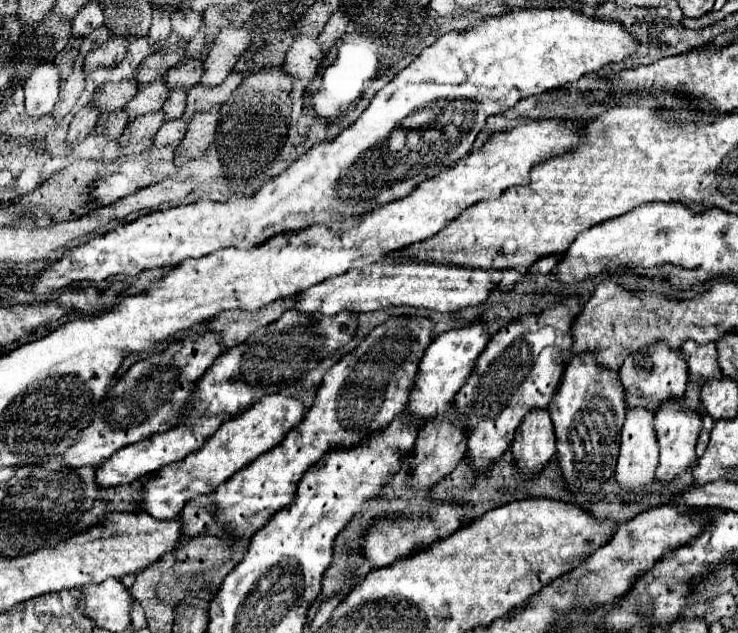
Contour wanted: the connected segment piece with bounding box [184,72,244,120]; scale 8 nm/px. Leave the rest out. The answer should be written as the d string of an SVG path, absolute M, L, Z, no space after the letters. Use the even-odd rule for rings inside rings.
M230 72L220 86L208 88L204 84L196 84L196 86L188 88L188 106L186 106L184 116L190 120L192 114L196 114L196 112L224 104L228 100L228 96L232 94L232 90L242 84L242 80L244 80L242 72Z

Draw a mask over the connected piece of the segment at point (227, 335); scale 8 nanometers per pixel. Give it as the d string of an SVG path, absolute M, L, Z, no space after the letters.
M290 296L290 298L274 300L272 304L260 308L256 312L250 312L250 310L226 310L226 312L220 312L212 320L210 330L220 332L222 334L222 344L226 348L230 348L230 346L236 346L238 342L246 340L258 328L268 326L270 322L278 320L280 314L294 308L296 302L298 302L298 298Z

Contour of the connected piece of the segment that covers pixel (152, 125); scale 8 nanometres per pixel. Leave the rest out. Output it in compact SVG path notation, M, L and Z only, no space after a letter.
M152 112L152 114L142 114L138 118L134 118L128 124L128 140L136 142L136 140L144 140L144 138L152 138L158 130L158 126L164 122L164 112Z

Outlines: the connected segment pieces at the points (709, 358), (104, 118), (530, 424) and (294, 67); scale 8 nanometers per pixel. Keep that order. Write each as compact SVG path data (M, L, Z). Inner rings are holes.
M686 340L682 346L682 354L690 368L690 382L692 384L704 384L706 380L720 378L722 370L718 366L718 352L716 344L698 344L694 340Z
M120 108L120 110L114 110L114 112L104 112L98 120L98 130L108 134L110 138L120 138L124 128L128 124L128 110L126 108Z
M534 408L516 430L512 454L518 468L526 474L538 474L556 454L556 434L546 408Z
M298 36L290 46L284 62L284 72L294 78L314 78L324 58L324 50L316 36Z

